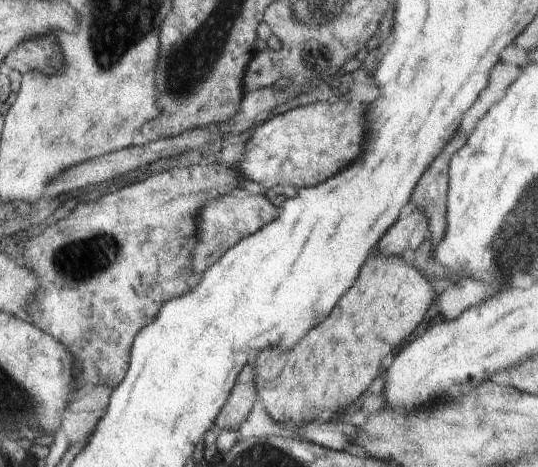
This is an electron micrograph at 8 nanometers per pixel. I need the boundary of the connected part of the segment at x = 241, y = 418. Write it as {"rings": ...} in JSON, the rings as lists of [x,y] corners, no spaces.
{"rings":[[[248,362],[241,369],[241,373],[239,373],[239,377],[235,381],[235,386],[229,393],[227,403],[221,407],[221,411],[215,417],[214,428],[237,431],[247,420],[258,399],[255,369],[252,362]]]}

